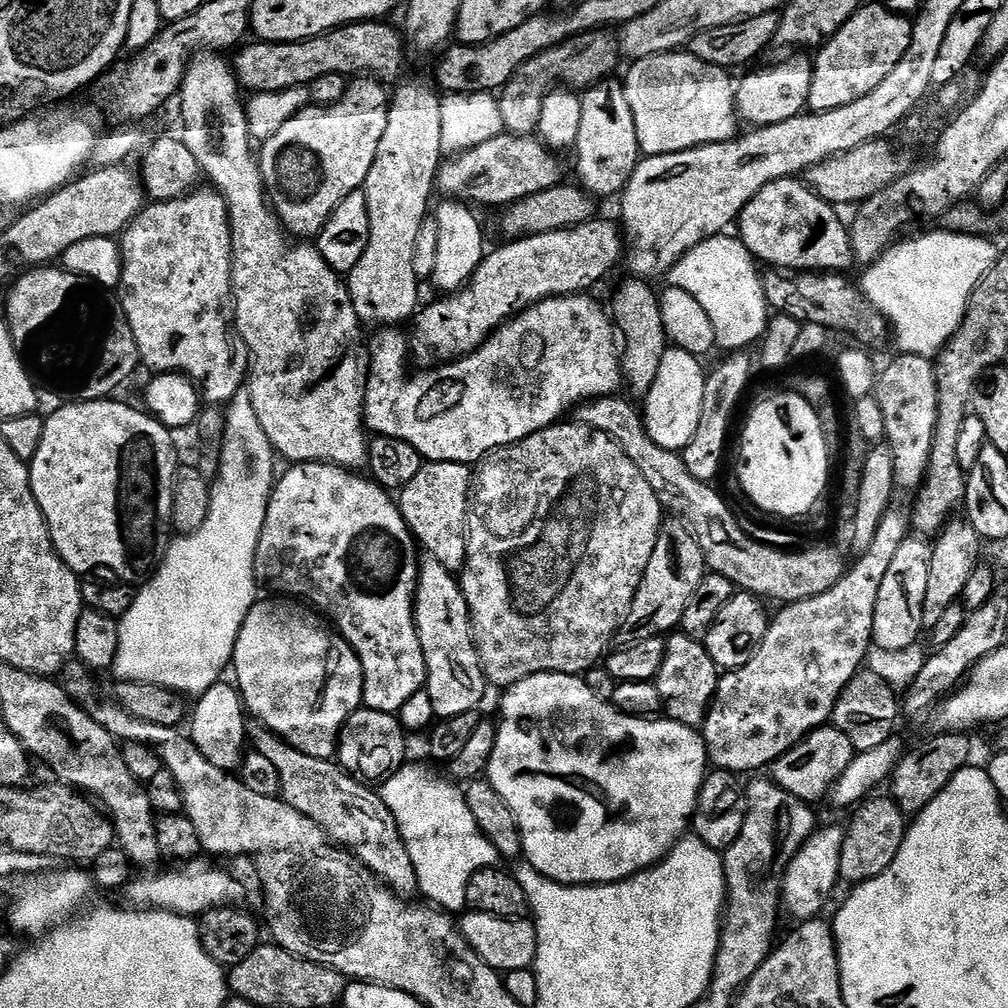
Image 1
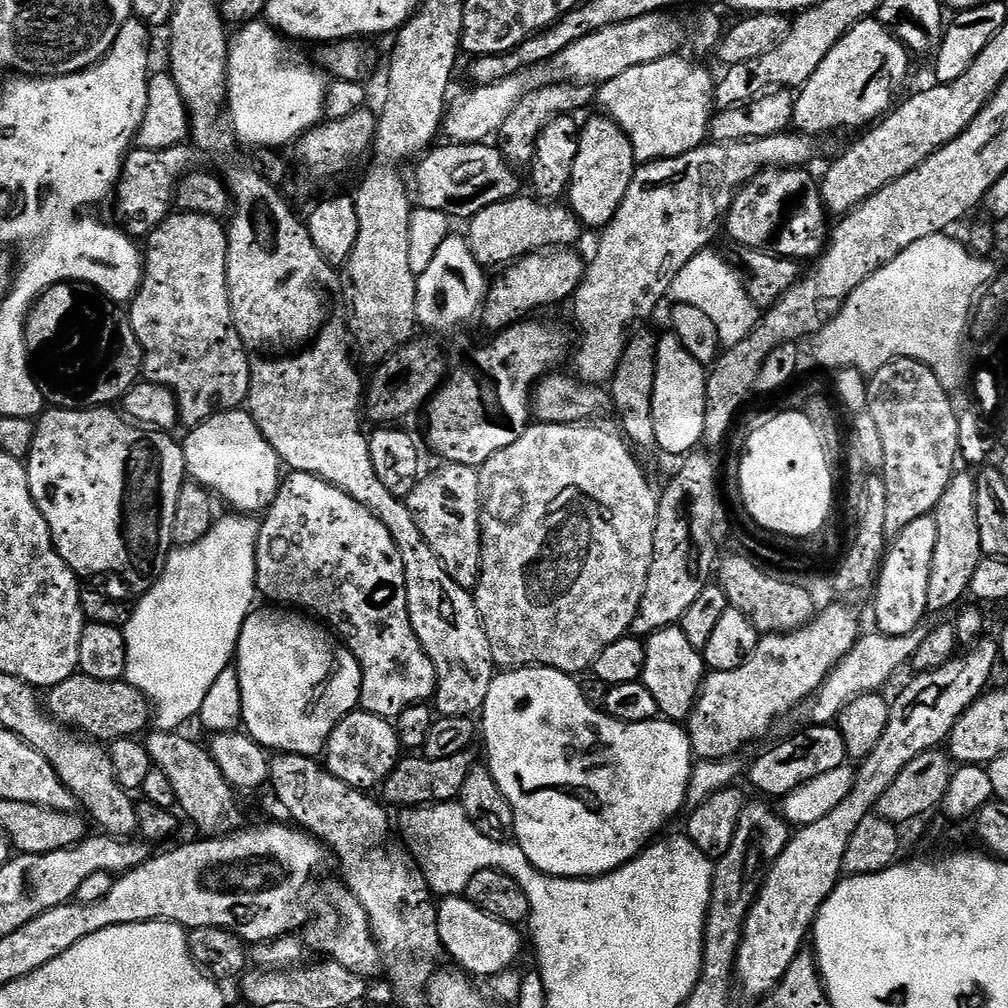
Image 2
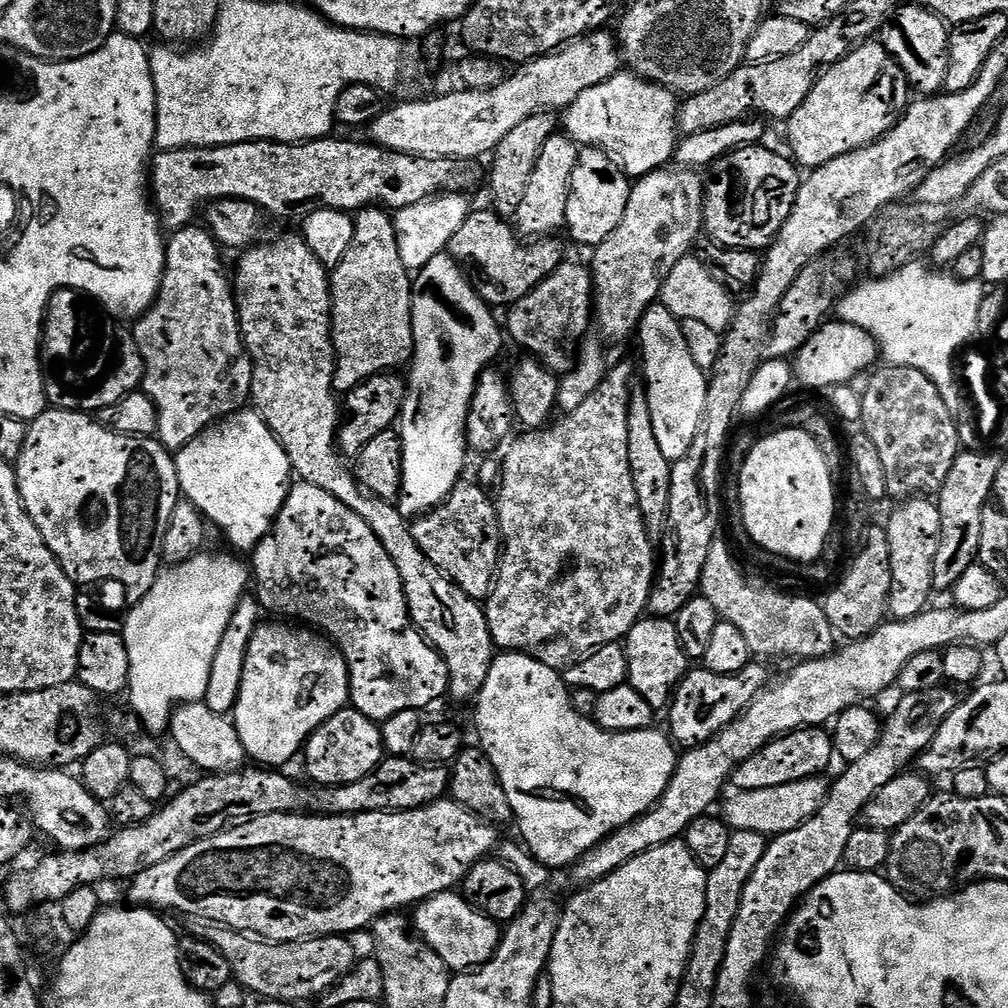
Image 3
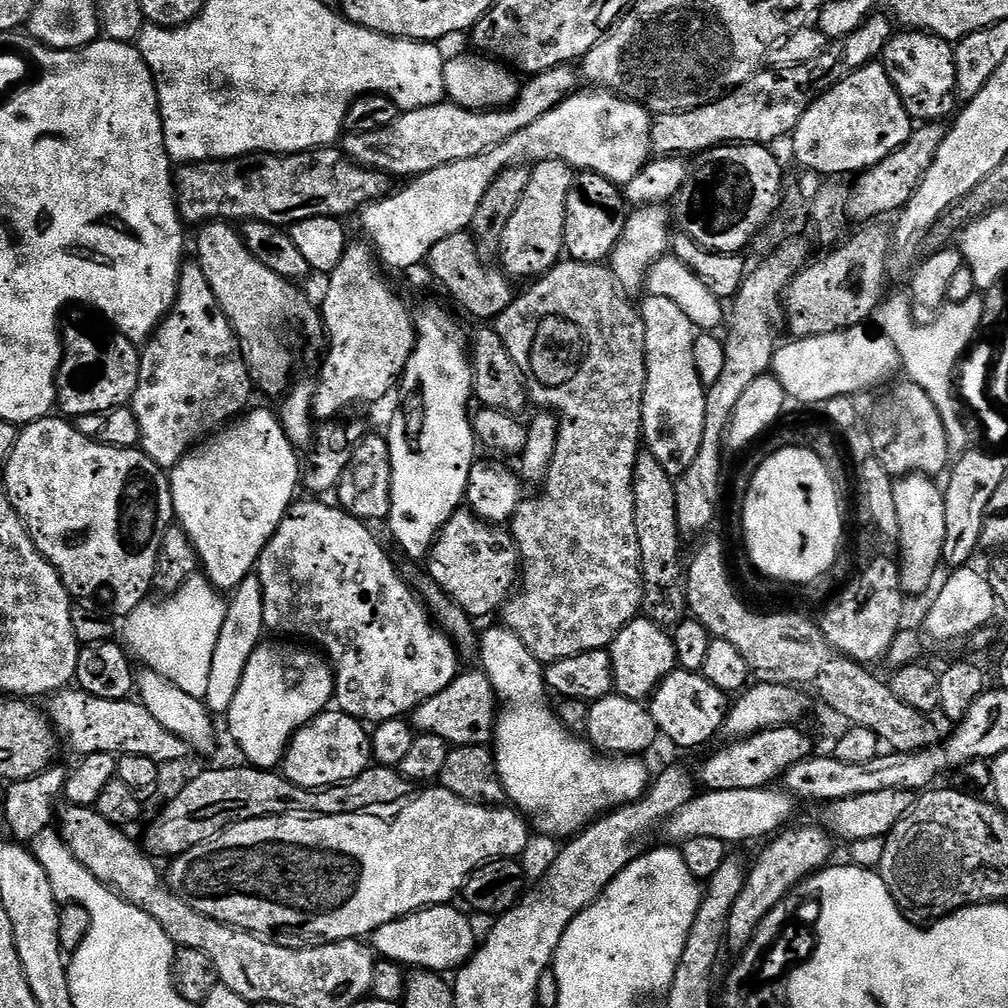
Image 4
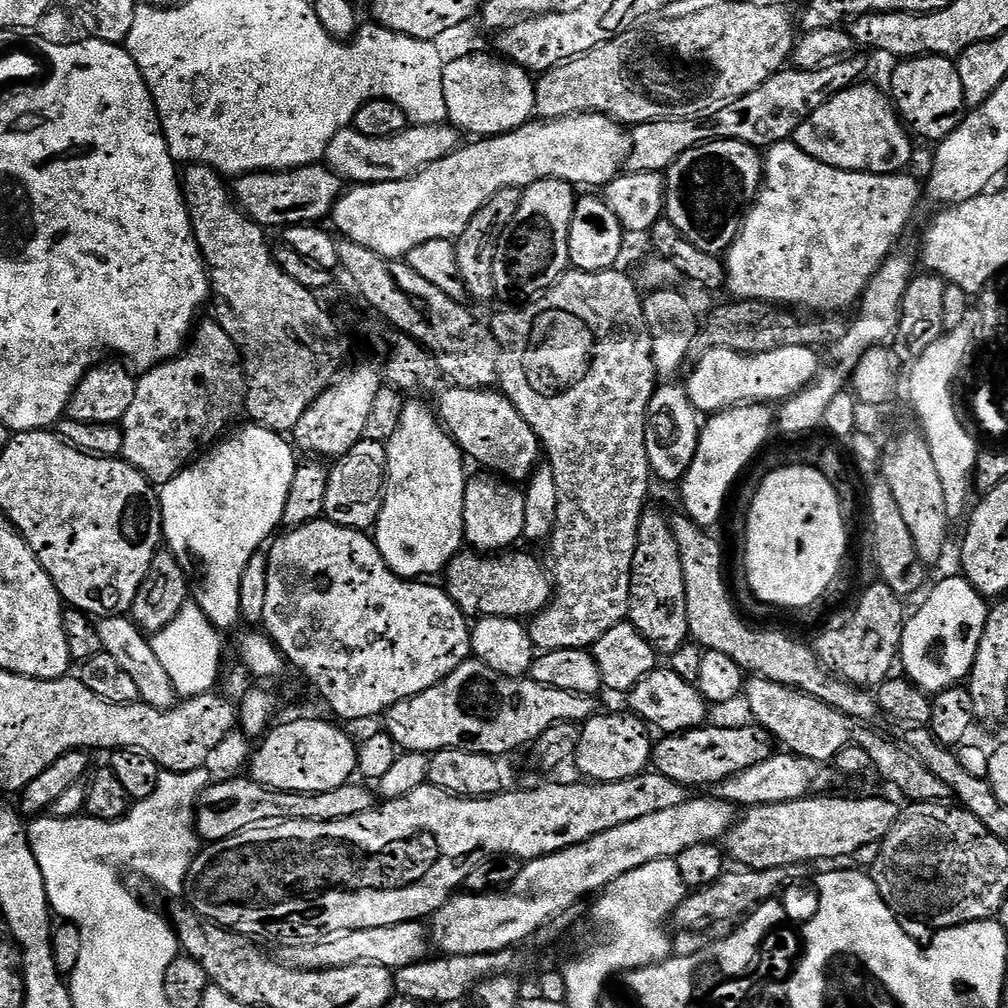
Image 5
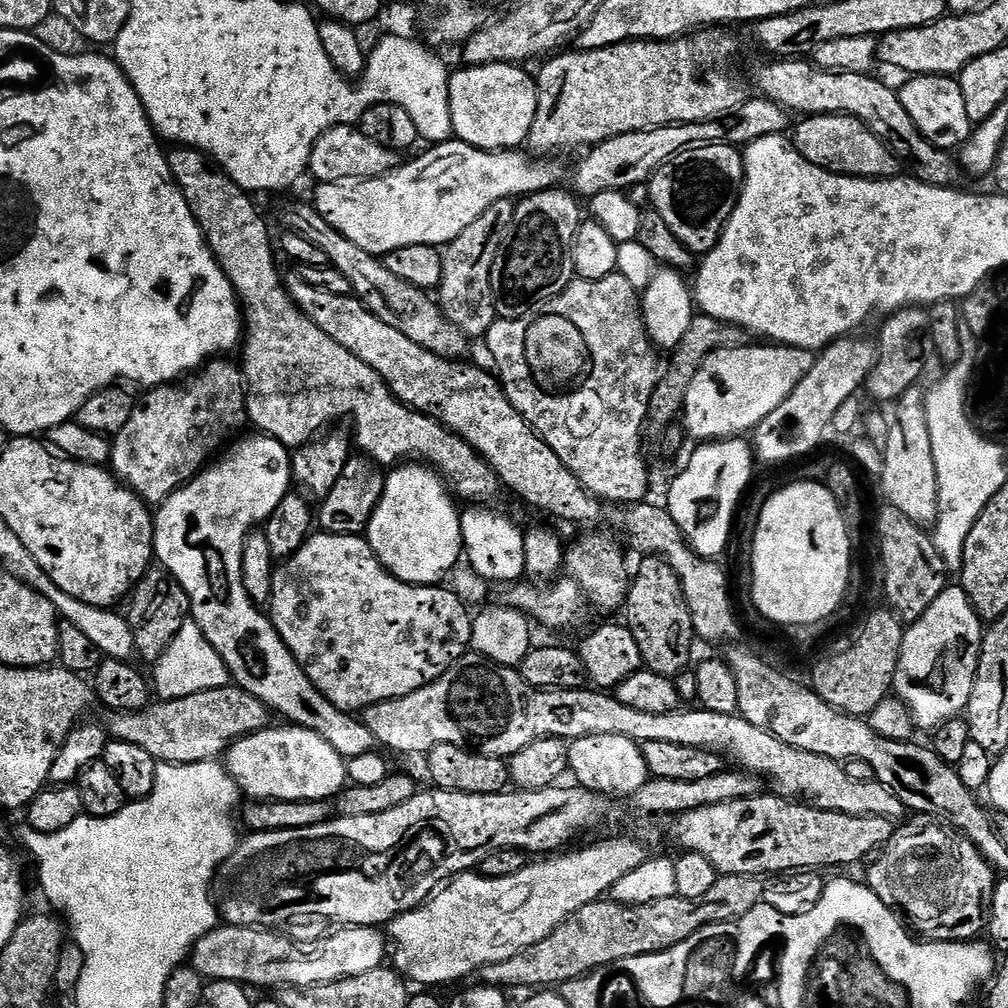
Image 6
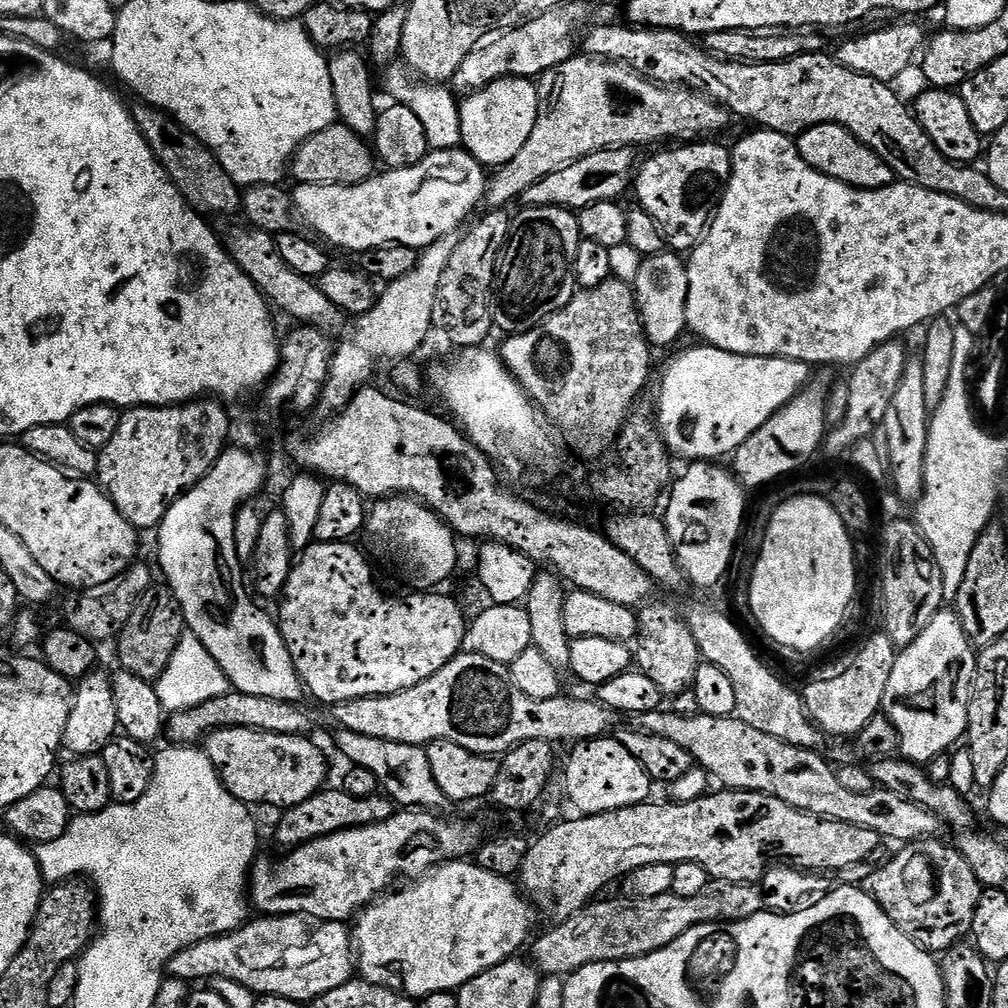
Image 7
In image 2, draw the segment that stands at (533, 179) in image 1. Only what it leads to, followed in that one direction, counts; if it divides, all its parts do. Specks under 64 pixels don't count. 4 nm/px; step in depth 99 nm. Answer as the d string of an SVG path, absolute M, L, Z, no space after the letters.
M444 142L415 161L416 173L410 176L410 188L419 207L445 212L448 217L470 218L494 202L509 200L521 191L517 169L505 160L499 147L491 143L454 144Z

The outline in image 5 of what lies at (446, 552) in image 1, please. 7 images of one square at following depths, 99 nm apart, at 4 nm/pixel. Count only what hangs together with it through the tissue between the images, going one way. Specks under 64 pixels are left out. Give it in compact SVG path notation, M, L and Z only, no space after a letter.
M461 550L446 569L448 596L469 618L537 616L552 600L554 581L545 565L528 552L508 550L503 554L481 554L475 550Z

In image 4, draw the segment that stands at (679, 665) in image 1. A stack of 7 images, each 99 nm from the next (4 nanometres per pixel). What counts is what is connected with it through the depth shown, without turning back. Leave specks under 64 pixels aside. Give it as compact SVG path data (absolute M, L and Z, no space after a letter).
M631 620L608 645L608 657L612 663L615 695L641 702L647 701L669 674L677 671L676 651L671 635L654 620Z

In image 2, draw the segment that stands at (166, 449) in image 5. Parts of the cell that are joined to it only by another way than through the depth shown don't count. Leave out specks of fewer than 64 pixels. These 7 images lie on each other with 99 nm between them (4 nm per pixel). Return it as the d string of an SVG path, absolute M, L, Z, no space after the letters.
M176 210L148 235L146 244L148 249L145 247L142 252L144 276L127 309L128 321L144 351L142 376L149 384L169 388L176 395L176 405L180 408L179 423L188 424L189 429L197 428L215 412L239 409L247 401L250 386L252 366L248 362L248 349L232 321L226 270L228 233L221 221Z

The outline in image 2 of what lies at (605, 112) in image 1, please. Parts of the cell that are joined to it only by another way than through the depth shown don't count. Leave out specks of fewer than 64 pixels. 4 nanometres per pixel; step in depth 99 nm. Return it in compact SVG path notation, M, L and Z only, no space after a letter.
M607 114L599 115L593 120L583 121L578 158L574 158L572 180L566 193L567 203L588 230L607 228L618 206L622 206L622 198L626 198L626 190L630 190L630 182L638 167L630 138Z

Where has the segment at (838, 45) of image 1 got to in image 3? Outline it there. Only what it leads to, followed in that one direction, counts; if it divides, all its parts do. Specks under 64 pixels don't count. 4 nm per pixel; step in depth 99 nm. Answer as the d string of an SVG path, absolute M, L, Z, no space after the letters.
M865 42L858 45L846 58L831 64L816 80L816 84L806 94L806 102L794 110L794 114L786 121L788 127L788 144L792 147L790 156L801 169L820 168L834 158L842 158L842 154L850 154L862 146L870 146L896 125L897 114L904 111L909 103L910 85L898 62L878 42Z

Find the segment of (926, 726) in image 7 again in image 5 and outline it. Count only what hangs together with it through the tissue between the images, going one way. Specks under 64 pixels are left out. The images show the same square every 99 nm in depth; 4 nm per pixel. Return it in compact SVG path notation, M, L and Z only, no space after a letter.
M960 574L948 576L930 588L927 589L928 597L921 602L920 609L904 621L898 660L902 668L904 664L902 672L907 679L923 692L937 694L963 685L972 673L990 604Z

